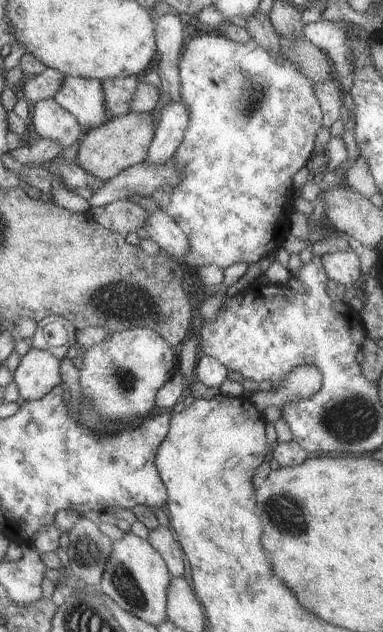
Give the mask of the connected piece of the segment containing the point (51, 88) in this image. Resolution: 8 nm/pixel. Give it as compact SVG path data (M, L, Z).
M46 68L44 73L37 76L24 78L19 86L28 103L36 103L40 100L53 98L63 86L65 74L57 69Z

